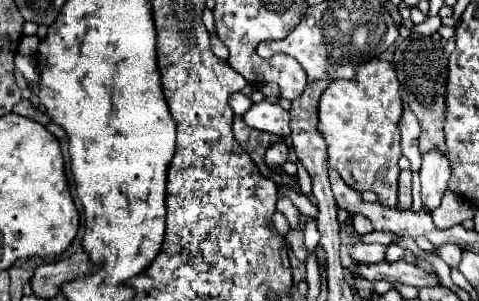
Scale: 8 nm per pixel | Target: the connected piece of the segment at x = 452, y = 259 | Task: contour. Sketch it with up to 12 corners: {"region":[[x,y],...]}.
{"region":[[447,244],[435,250],[449,266],[457,266],[461,248]]}

